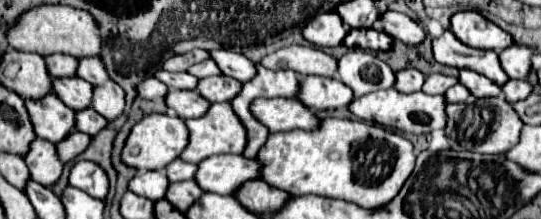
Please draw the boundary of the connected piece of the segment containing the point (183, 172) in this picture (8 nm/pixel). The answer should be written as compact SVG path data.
M179 158L165 168L165 174L169 182L181 182L181 180L191 180L195 176L195 170L197 170L197 164L187 164Z

